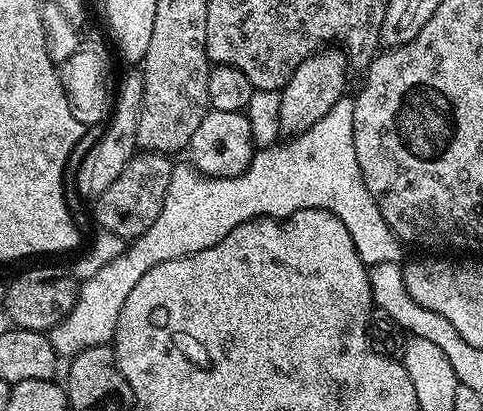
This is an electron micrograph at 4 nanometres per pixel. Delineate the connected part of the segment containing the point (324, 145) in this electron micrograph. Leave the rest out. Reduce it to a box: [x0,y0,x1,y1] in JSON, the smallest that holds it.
[49,99,404,358]

